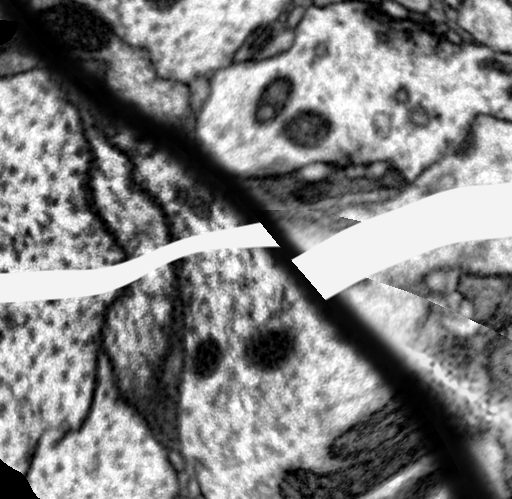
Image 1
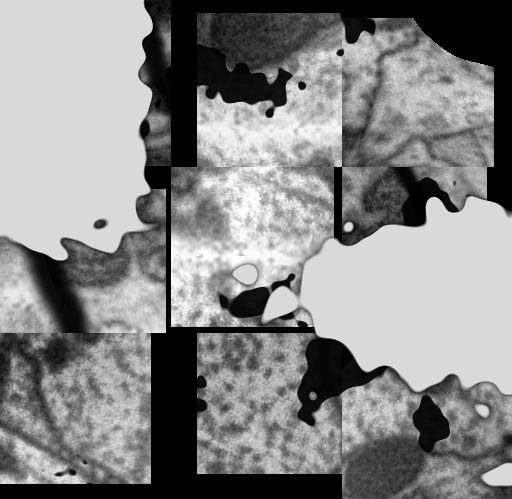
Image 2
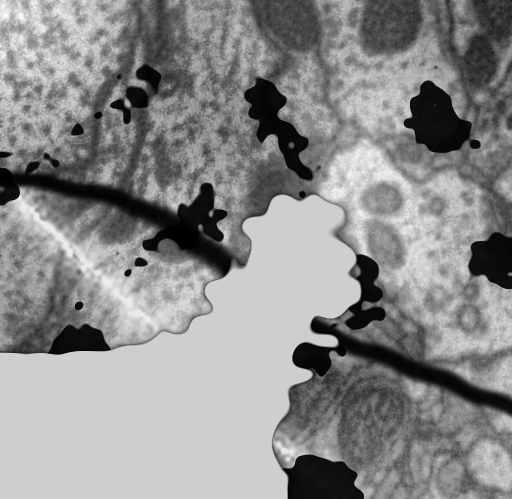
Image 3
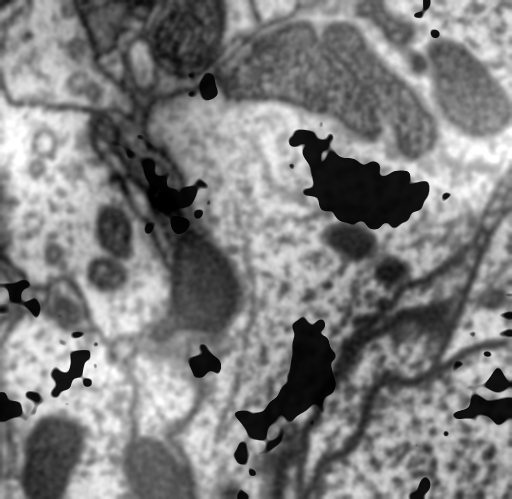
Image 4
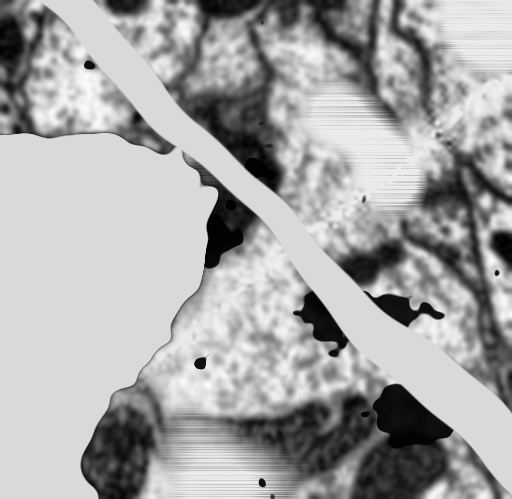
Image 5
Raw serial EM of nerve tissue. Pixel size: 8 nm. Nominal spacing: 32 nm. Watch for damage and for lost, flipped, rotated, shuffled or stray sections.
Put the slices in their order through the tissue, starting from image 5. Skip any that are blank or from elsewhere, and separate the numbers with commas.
5, 2, 4, 3, 1

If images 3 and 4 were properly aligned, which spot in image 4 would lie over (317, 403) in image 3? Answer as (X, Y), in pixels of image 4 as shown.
(241, 56)

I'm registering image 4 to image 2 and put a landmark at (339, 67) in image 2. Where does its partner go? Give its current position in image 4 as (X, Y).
(232, 207)

